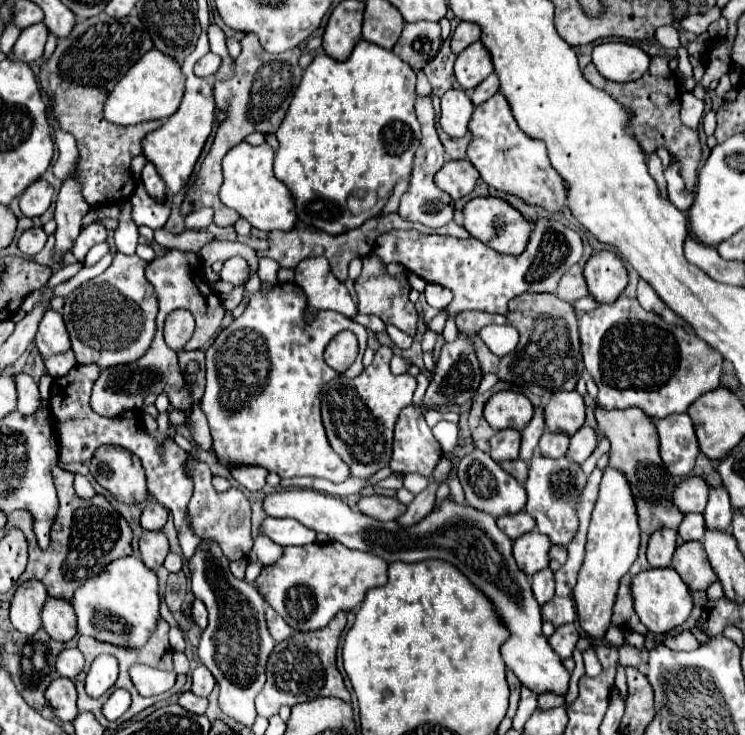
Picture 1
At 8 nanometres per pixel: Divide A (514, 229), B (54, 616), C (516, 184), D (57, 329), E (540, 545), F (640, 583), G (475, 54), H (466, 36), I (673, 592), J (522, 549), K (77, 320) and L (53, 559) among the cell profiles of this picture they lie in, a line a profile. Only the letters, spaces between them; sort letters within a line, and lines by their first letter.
A
B
C
D
E J
F I
G
H
K
L

